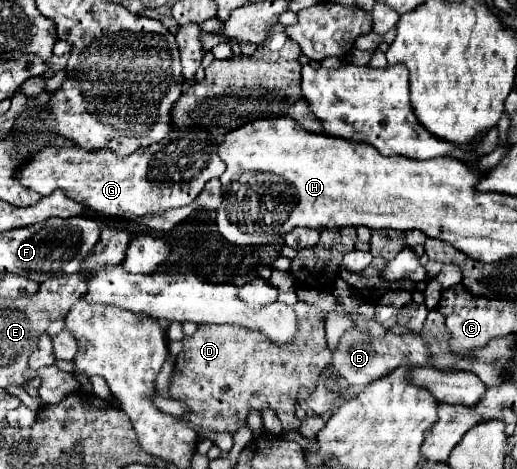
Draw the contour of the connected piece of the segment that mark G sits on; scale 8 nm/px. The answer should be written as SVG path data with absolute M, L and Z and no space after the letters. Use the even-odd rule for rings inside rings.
M183 127L169 133L159 143L139 147L133 155L119 157L111 149L87 151L77 145L45 147L19 171L21 185L51 195L55 189L67 191L75 201L85 203L101 215L153 215L171 207L191 203L213 177L221 177L225 163L217 155L217 143L211 145L211 133L195 127ZM215 147L215 149L211 149Z

